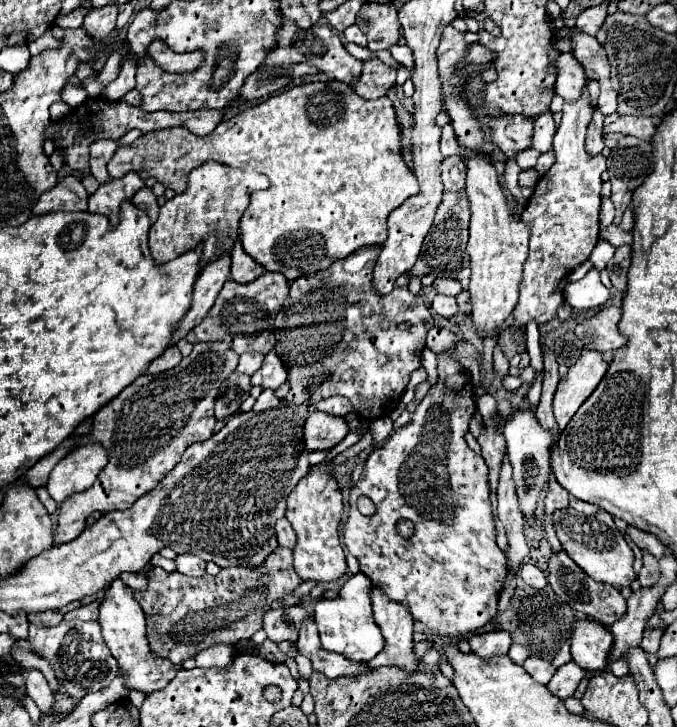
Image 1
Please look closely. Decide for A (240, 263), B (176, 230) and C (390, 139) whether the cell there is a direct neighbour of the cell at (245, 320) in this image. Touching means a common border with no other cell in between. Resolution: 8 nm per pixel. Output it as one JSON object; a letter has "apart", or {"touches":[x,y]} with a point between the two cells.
{"A":{"touches":[247,282]},"B":"apart","C":{"touches":[280,273]}}

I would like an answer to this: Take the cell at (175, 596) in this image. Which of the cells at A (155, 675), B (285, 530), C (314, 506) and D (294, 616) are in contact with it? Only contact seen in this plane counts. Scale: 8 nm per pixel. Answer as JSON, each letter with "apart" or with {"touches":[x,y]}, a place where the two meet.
{"A":{"touches":[147,635]},"B":{"touches":[285,547]},"C":{"touches":[294,568]},"D":{"touches":[263,615]}}

